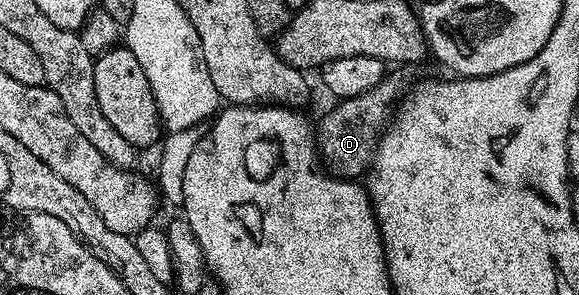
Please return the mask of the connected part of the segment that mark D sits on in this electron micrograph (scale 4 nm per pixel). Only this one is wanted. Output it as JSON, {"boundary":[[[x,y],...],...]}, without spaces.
{"boundary":[[[406,66],[387,71],[384,79],[372,86],[372,90],[356,98],[338,100],[331,112],[324,113],[316,120],[316,151],[321,163],[333,175],[343,178],[362,178],[367,175],[368,169],[374,163],[374,149],[378,146],[379,136],[386,131],[395,115],[396,105],[415,83],[416,77],[410,72],[413,71]]]}

